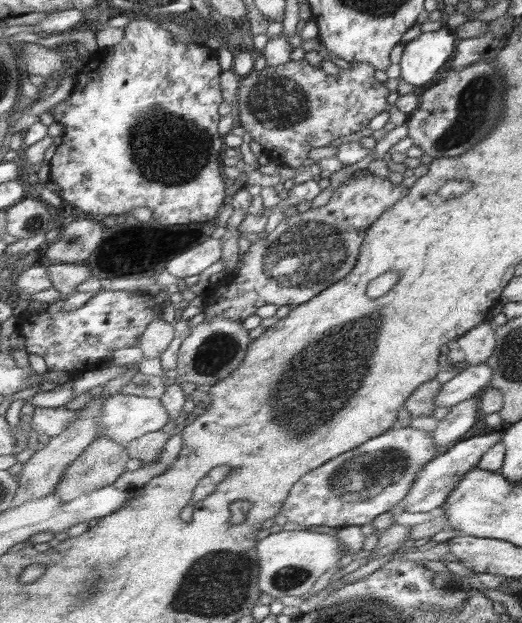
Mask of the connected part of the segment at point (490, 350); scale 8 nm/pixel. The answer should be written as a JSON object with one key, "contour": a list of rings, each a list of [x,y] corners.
{"contour":[[[480,324],[461,336],[457,342],[465,353],[465,361],[472,366],[487,362],[494,354],[497,338],[493,324]]]}

